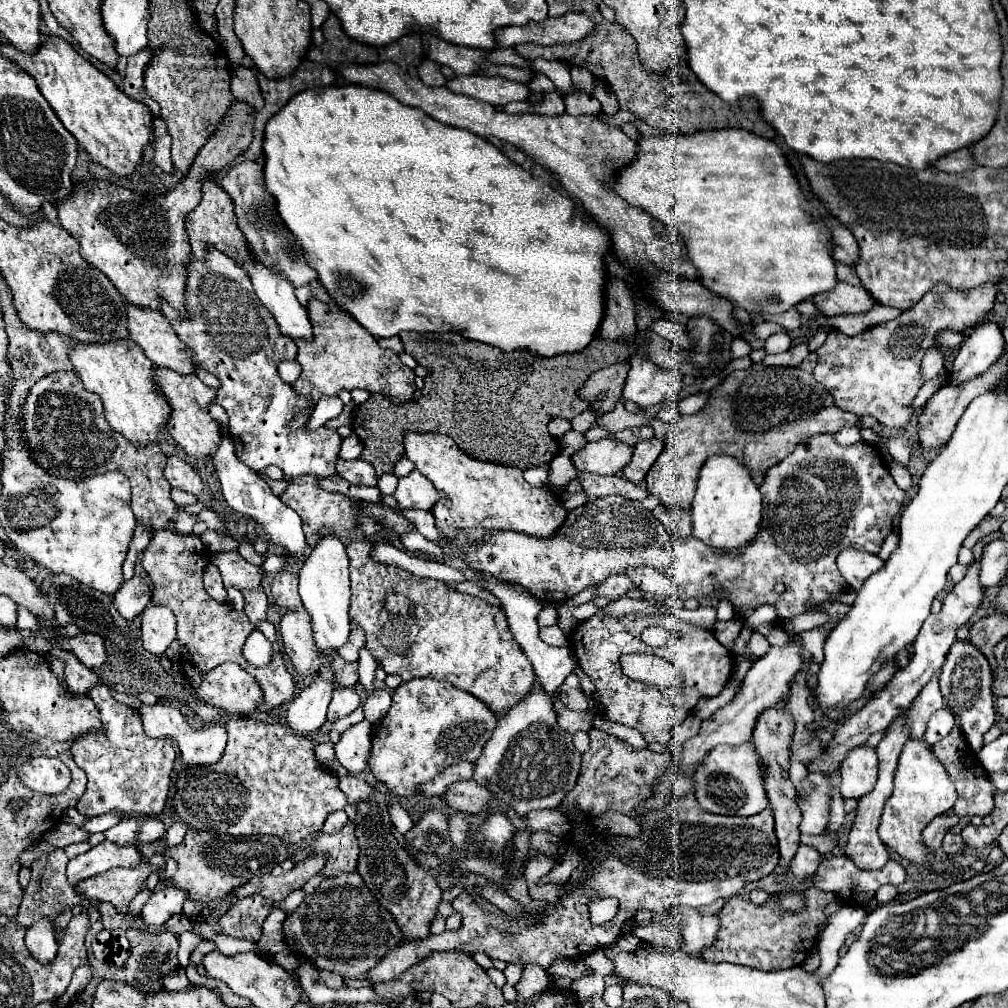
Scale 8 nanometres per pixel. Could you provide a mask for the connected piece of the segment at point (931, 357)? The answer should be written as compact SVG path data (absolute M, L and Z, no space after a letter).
M930 350L930 352L924 356L924 360L922 360L924 380L930 380L930 378L934 378L936 374L940 374L940 372L944 370L944 358L938 356L938 354L942 354L942 352L940 352L940 350L938 350L938 352L936 352L936 350Z

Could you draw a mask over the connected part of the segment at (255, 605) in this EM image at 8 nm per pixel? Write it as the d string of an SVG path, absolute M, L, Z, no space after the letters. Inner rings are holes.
M242 590L242 596L244 596L244 610L246 614L250 616L250 620L254 622L260 622L266 618L266 608L268 608L268 600L266 600L266 594L262 590Z

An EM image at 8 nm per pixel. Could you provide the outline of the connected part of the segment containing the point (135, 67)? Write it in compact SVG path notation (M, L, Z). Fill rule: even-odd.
M144 46L138 54L132 54L130 58L126 58L126 70L124 70L124 92L140 102L144 102L152 114L160 112L160 106L148 98L148 94L144 92L144 68L150 64L152 58L152 50L150 46Z

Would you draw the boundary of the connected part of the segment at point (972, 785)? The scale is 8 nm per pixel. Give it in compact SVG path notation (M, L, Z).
M958 728L950 730L950 734L946 738L942 738L940 742L934 744L934 754L946 766L946 770L956 786L956 792L958 792L958 800L948 814L958 814L960 818L962 816L988 816L994 810L994 796L992 796L994 786L988 780L986 770L982 768L982 764L976 760L974 752L970 750L964 734Z

